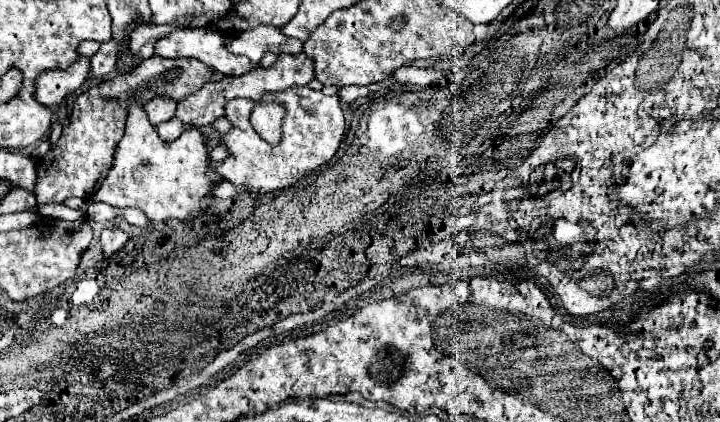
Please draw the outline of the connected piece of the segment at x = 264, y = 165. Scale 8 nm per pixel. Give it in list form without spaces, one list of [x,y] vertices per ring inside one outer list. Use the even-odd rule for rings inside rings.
[[[295,86],[285,92],[275,92],[275,96],[273,92],[265,92],[261,102],[275,102],[285,108],[281,142],[271,146],[251,126],[249,118],[257,104],[255,100],[229,100],[225,106],[225,118],[233,124],[233,128],[219,142],[227,148],[229,156],[217,168],[217,174],[243,192],[267,194],[293,186],[303,174],[315,170],[335,156],[345,134],[345,112],[337,96],[325,96],[321,90],[313,90],[309,86]]]

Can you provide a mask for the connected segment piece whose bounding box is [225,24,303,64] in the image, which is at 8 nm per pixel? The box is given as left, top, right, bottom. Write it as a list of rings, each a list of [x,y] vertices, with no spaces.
[[[259,24],[259,28],[251,28],[233,38],[227,38],[225,48],[233,54],[247,56],[253,64],[259,64],[265,52],[297,54],[303,50],[303,42],[291,36],[283,36],[283,32],[271,24]]]

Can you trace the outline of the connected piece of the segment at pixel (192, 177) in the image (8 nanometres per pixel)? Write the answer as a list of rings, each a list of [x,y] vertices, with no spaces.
[[[131,104],[123,142],[117,144],[113,166],[97,194],[84,201],[79,210],[73,210],[64,203],[36,207],[43,218],[66,221],[75,221],[81,216],[86,216],[88,204],[99,201],[117,208],[141,208],[145,216],[153,222],[165,222],[167,218],[189,220],[199,216],[199,200],[209,196],[209,190],[213,186],[213,182],[207,176],[207,170],[207,148],[197,128],[185,130],[173,142],[163,142],[157,136],[155,128],[149,124],[145,110],[137,104]]]

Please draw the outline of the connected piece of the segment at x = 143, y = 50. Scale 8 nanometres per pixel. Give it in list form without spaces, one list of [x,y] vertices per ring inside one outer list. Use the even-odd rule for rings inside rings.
[[[151,24],[151,26],[143,26],[143,28],[137,28],[135,32],[133,32],[133,36],[131,36],[131,44],[129,44],[129,48],[131,48],[131,52],[133,52],[133,60],[135,60],[135,64],[131,66],[131,70],[137,66],[137,64],[141,64],[145,58],[151,58],[153,56],[153,44],[155,44],[155,40],[159,38],[159,36],[165,36],[165,34],[169,34],[169,32],[173,32],[177,28],[177,24],[175,26],[155,26],[155,24]]]

